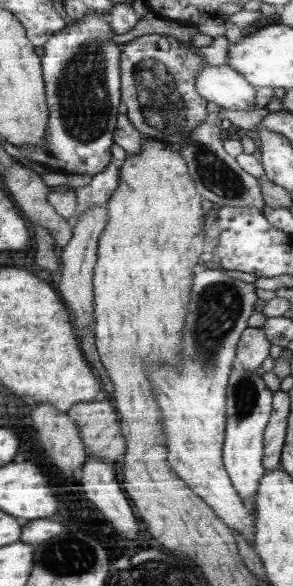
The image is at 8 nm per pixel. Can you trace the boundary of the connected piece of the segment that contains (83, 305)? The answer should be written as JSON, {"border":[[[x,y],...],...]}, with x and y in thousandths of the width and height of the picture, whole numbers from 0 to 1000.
{"border":[[[317,352],[290,358],[273,372],[249,377],[246,406],[212,425],[205,435],[208,462],[201,462],[201,490],[222,500],[222,514],[235,514],[235,527],[249,527],[263,541],[263,558],[317,558],[317,469],[334,444],[334,408],[365,384],[369,363],[358,352]]]}

